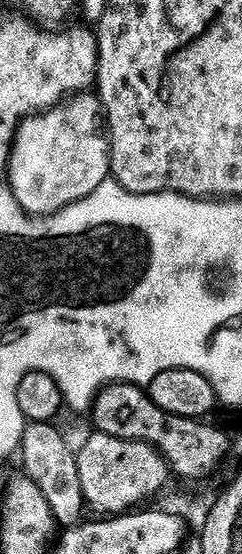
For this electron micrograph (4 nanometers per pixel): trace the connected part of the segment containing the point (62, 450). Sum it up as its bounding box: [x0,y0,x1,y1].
[21,422,85,528]

